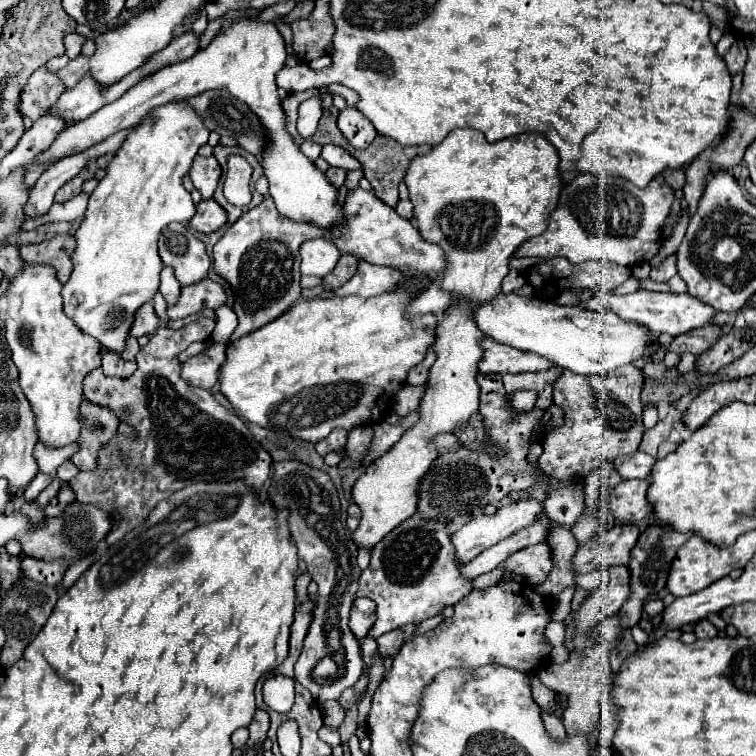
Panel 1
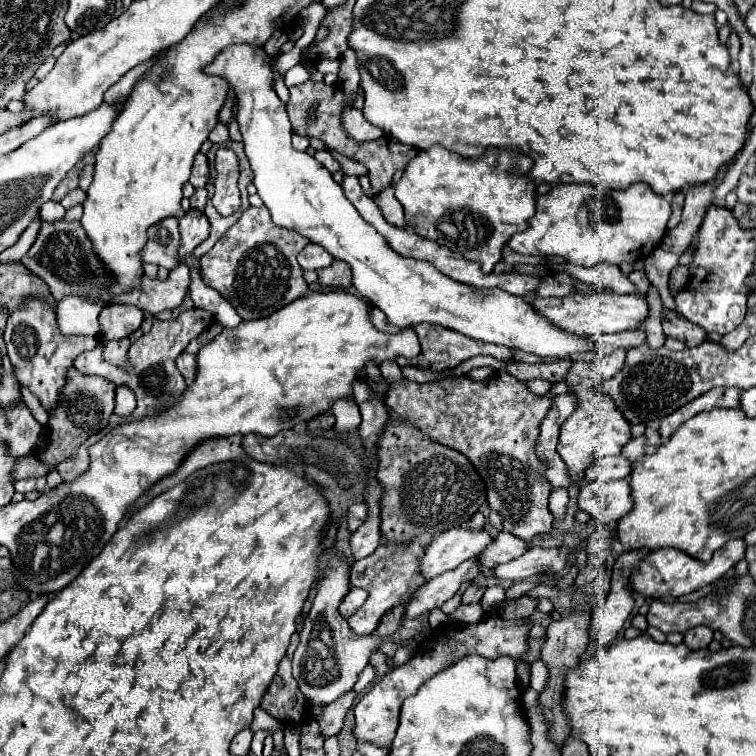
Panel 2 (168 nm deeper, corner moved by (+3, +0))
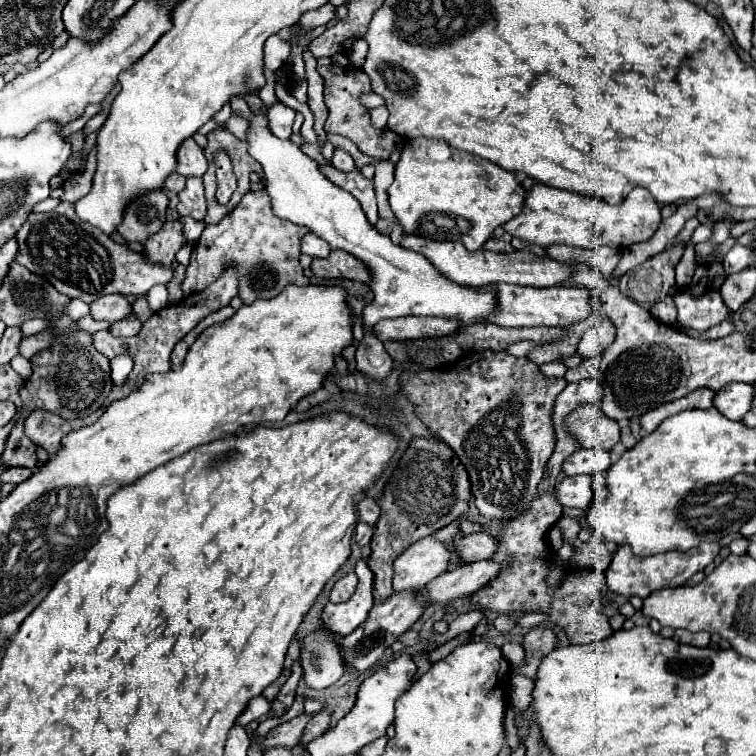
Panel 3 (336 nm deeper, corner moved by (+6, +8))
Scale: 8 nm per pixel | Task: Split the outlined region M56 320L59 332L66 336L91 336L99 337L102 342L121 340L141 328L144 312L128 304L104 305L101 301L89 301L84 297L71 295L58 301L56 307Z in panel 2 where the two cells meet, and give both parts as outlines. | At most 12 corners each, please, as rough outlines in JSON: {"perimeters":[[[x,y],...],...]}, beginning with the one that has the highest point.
{"perimeters":[[[71,295],[58,301],[66,336],[99,337],[103,302]],[[135,305],[103,306],[99,340],[121,340],[141,328]]]}

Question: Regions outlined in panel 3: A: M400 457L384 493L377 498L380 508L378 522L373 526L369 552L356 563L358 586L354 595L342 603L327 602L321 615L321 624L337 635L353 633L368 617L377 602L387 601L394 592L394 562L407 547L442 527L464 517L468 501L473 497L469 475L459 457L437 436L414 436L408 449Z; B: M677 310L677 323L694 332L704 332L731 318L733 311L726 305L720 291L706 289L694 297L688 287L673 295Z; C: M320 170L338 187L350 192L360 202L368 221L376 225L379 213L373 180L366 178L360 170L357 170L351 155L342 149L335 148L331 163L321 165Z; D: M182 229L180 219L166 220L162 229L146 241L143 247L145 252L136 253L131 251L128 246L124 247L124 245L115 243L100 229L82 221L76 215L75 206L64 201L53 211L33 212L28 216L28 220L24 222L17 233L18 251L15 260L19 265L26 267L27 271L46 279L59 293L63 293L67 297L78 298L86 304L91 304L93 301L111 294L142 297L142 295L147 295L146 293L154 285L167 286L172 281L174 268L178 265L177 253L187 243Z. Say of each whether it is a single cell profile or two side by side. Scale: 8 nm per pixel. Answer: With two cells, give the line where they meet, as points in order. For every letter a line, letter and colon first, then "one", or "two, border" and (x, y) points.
A: two, border (368, 554), (369, 569), (373, 573), (372, 598), (376, 602)
B: one
C: two, border (330, 164), (343, 172), (357, 170)
D: two, border (144, 253), (143, 255), (149, 261), (156, 261), (159, 264), (168, 265), (173, 268)

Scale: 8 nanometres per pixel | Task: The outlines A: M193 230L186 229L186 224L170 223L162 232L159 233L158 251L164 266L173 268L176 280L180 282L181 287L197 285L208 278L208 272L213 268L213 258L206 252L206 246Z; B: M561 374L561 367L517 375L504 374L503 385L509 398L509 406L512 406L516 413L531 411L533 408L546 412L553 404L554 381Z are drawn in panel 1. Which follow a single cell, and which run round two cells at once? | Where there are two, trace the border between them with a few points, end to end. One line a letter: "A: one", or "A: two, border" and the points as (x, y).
A: one
B: two, border (508, 397), (518, 390), (533, 391), (536, 394), (535, 407)

